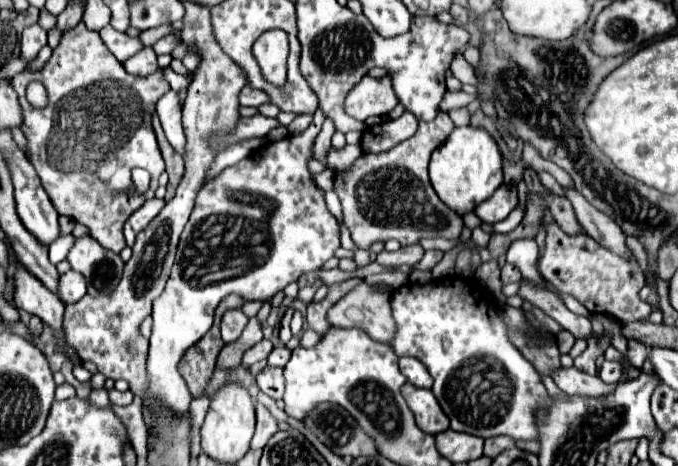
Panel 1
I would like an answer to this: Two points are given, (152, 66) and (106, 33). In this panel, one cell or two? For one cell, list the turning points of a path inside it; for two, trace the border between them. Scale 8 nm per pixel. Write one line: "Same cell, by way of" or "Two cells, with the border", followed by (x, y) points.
Two cells, with the border (123, 63), (126, 62), (128, 58), (131, 58), (132, 56), (135, 56), (138, 52), (141, 52), (145, 47)

